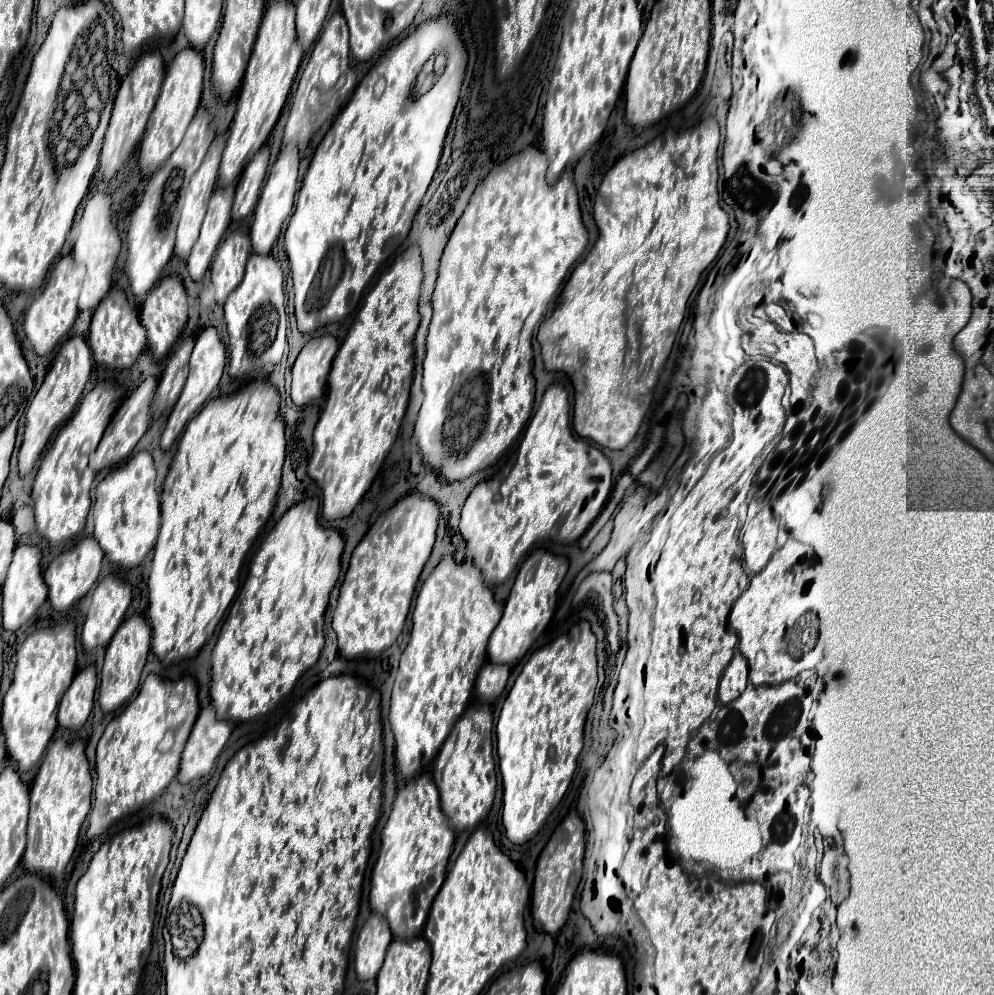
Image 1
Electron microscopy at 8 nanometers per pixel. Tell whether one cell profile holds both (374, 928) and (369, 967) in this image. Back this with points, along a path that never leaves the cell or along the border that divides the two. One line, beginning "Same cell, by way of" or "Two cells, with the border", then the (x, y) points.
Same cell, by way of (373, 948)

